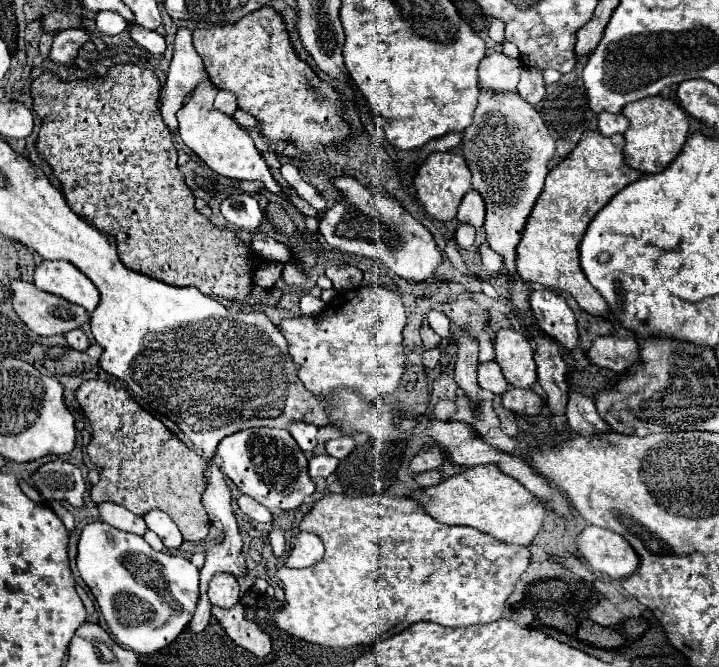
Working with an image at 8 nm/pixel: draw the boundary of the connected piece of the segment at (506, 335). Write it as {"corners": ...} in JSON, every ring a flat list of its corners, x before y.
{"corners":[[498,330,496,340,496,362,500,364,504,378,514,386,522,390,532,390,538,376,536,376,536,364,534,364,534,350,530,344,530,338,524,330]]}

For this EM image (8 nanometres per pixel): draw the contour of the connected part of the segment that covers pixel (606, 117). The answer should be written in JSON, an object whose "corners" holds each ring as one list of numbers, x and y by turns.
{"corners":[[600,114,598,116,598,130,604,136,624,134,628,130,628,118,624,114]]}

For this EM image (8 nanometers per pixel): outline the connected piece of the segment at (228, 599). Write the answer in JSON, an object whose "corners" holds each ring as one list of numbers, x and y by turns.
{"corners":[[216,574,208,586,208,596,210,602,220,608,232,608,240,604,238,580,230,574]]}

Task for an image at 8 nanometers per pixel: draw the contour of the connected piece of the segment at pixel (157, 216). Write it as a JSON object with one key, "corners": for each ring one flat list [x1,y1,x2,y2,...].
{"corners":[[118,64,100,78,64,82,50,70,38,76,30,94,42,118,36,138,38,154,50,164,62,184,68,206,96,230,116,240,122,264,134,272,172,286,194,286,206,296,244,300,252,290,250,250,228,230,216,228,194,210,194,194,176,166,176,148,160,116,160,82,152,70,136,64]]}

